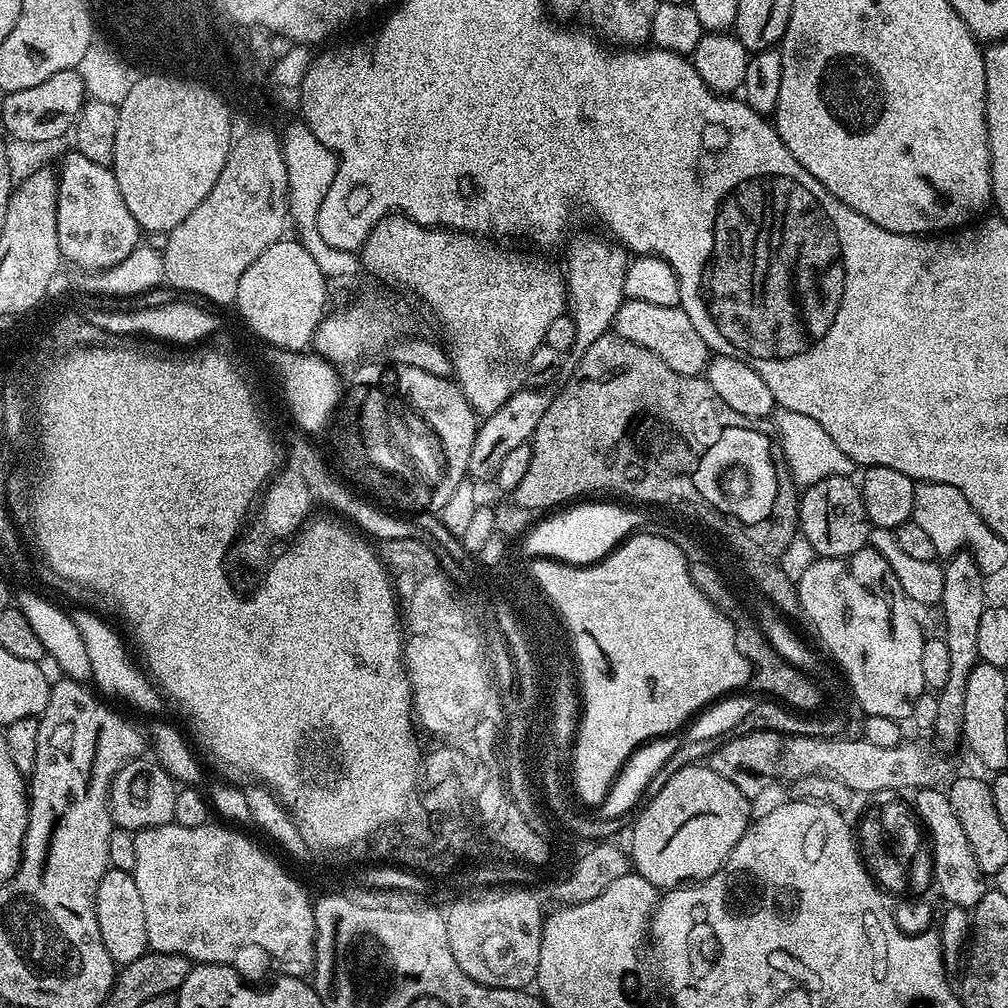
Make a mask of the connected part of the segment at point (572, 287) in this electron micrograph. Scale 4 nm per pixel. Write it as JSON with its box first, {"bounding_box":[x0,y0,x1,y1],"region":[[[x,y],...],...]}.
{"bounding_box":[566,236,629,366],"region":[[[580,236],[568,248],[566,291],[569,296],[570,315],[575,322],[574,342],[566,354],[569,365],[575,366],[582,355],[615,325],[618,310],[626,299],[626,270],[629,253],[615,240],[600,236]]]}

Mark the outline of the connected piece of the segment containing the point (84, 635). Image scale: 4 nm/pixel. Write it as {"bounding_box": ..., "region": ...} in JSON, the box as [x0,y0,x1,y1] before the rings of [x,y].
{"bounding_box":[71,609,165,714],"region":[[[75,609],[71,617],[86,647],[90,678],[95,684],[93,687],[101,695],[118,698],[146,714],[160,713],[164,708],[165,697],[155,683],[134,662],[132,664],[121,635],[108,628],[105,620],[88,609]]]}

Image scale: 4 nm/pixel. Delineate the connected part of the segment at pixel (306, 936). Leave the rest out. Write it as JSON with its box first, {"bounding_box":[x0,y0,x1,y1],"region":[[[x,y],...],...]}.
{"bounding_box":[132,822,316,982],"region":[[[173,822],[167,824],[166,826],[143,828],[142,831],[135,833],[135,861],[132,875],[135,876],[136,881],[138,882],[138,894],[142,897],[142,907],[146,914],[146,938],[148,939],[148,947],[151,949],[151,951],[154,952],[165,952],[166,954],[182,954],[185,956],[185,958],[187,958],[187,960],[191,960],[196,964],[225,964],[226,966],[233,968],[234,971],[240,973],[241,977],[243,977],[243,979],[248,982],[260,982],[260,979],[262,979],[263,976],[267,974],[267,972],[272,972],[271,974],[275,974],[276,976],[299,976],[301,978],[307,977],[312,970],[312,961],[314,959],[314,949],[316,946],[316,927],[314,926],[314,914],[312,913],[313,901],[311,899],[308,900],[307,890],[304,889],[303,886],[300,885],[299,882],[296,881],[290,873],[284,872],[283,866],[280,865],[278,861],[271,860],[271,858],[268,857],[267,854],[264,853],[263,850],[260,849],[254,841],[247,840],[247,838],[244,837],[242,833],[240,833],[243,831],[234,831],[238,832],[231,832],[231,830],[228,828],[219,828],[215,822],[209,822],[203,824],[202,826],[194,826],[193,828],[190,826],[182,826],[181,824]]]}

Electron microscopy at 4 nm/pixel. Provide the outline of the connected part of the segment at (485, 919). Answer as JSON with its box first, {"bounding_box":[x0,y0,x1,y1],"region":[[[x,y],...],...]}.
{"bounding_box":[445,888,544,989],"region":[[[504,888],[494,895],[462,896],[445,909],[450,952],[458,966],[480,985],[525,989],[536,979],[544,909],[532,893],[516,889],[520,888]]]}

